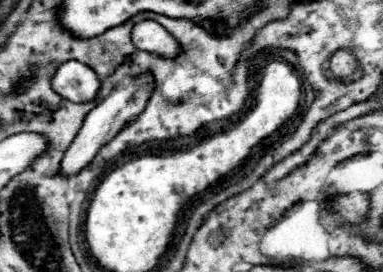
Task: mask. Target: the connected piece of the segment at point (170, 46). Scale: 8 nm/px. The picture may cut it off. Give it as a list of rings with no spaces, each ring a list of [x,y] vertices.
[[[155,20],[137,22],[131,30],[131,40],[139,50],[145,50],[163,58],[173,58],[175,54],[181,52],[177,40]]]

